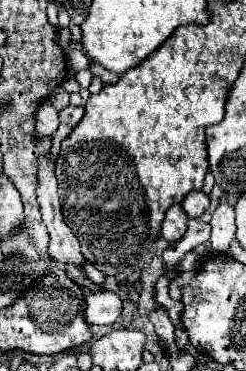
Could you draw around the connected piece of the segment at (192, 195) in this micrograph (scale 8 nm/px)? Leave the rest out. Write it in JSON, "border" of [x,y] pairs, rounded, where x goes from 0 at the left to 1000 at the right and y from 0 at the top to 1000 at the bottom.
{"border":[[[768,518],[744,544],[736,544],[744,566],[760,571],[768,588],[809,588],[841,561],[850,561],[850,528],[833,518]]]}

